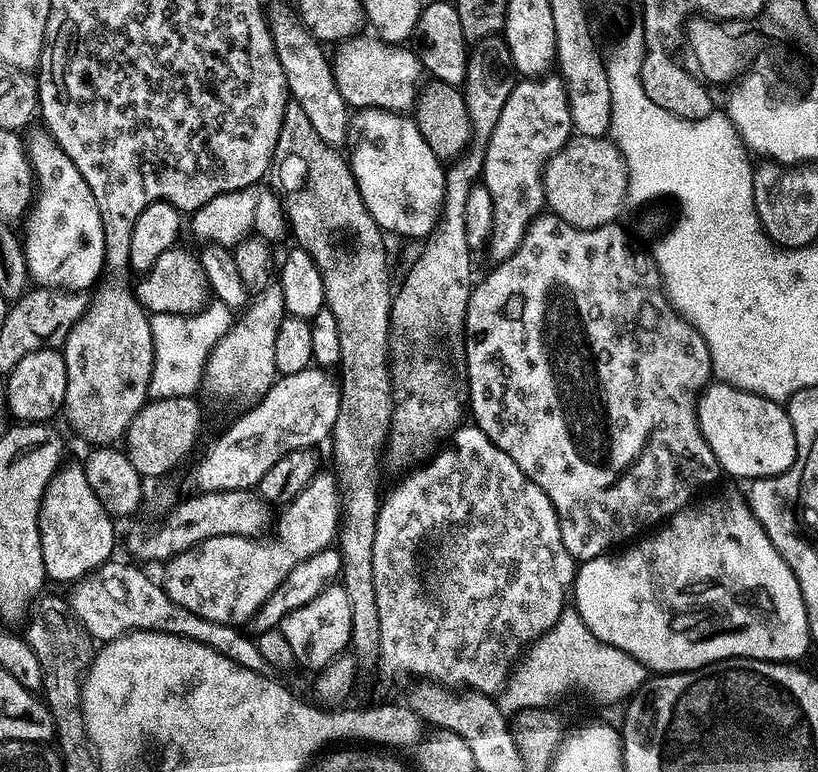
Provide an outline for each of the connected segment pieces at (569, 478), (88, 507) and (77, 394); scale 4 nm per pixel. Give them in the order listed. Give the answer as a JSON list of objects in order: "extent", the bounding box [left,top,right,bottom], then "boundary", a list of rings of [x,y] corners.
[{"extent":[464,215,718,562],"boundary":[[[537,215],[530,220],[517,249],[504,261],[497,263],[480,285],[477,283],[471,289],[465,312],[464,346],[470,416],[476,419],[473,420],[475,427],[484,431],[490,442],[516,462],[526,478],[536,483],[545,492],[546,498],[550,498],[556,517],[560,520],[562,542],[576,562],[605,555],[611,544],[623,545],[667,521],[673,512],[685,507],[693,499],[692,488],[715,482],[718,469],[718,461],[708,444],[705,429],[698,416],[696,420],[696,392],[702,391],[708,379],[711,381],[714,376],[710,350],[702,337],[675,312],[659,312],[648,301],[648,288],[640,277],[636,252],[627,234],[618,225],[613,222],[597,228],[575,228],[558,216]]]},{"extent":[40,462,116,582],"boundary":[[[78,462],[59,468],[49,475],[40,500],[40,545],[45,573],[49,577],[61,576],[68,582],[89,570],[99,569],[107,561],[104,559],[116,544],[116,532],[112,529],[113,517],[98,502],[98,494],[90,490],[84,464]]]},{"extent":[62,284,152,446],"boundary":[[[120,284],[116,288],[104,288],[104,291],[95,289],[93,300],[85,307],[80,319],[70,328],[65,339],[62,351],[66,370],[68,371],[68,385],[66,398],[62,409],[62,416],[68,419],[68,424],[91,446],[112,446],[117,443],[116,432],[128,427],[124,420],[130,422],[128,416],[134,418],[138,414],[136,404],[141,407],[145,404],[140,396],[149,399],[148,389],[144,387],[144,380],[150,382],[152,373],[152,326],[149,315],[144,306],[137,300],[128,300],[128,293]]]}]

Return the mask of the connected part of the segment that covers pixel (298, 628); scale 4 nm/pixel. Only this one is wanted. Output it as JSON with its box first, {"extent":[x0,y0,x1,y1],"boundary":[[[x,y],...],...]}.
{"extent":[278,586,351,670],"boundary":[[[341,586],[323,588],[317,596],[302,606],[292,608],[278,625],[280,632],[290,642],[290,650],[296,656],[296,664],[305,664],[313,670],[321,670],[336,657],[347,653],[351,642],[350,601]]]}

